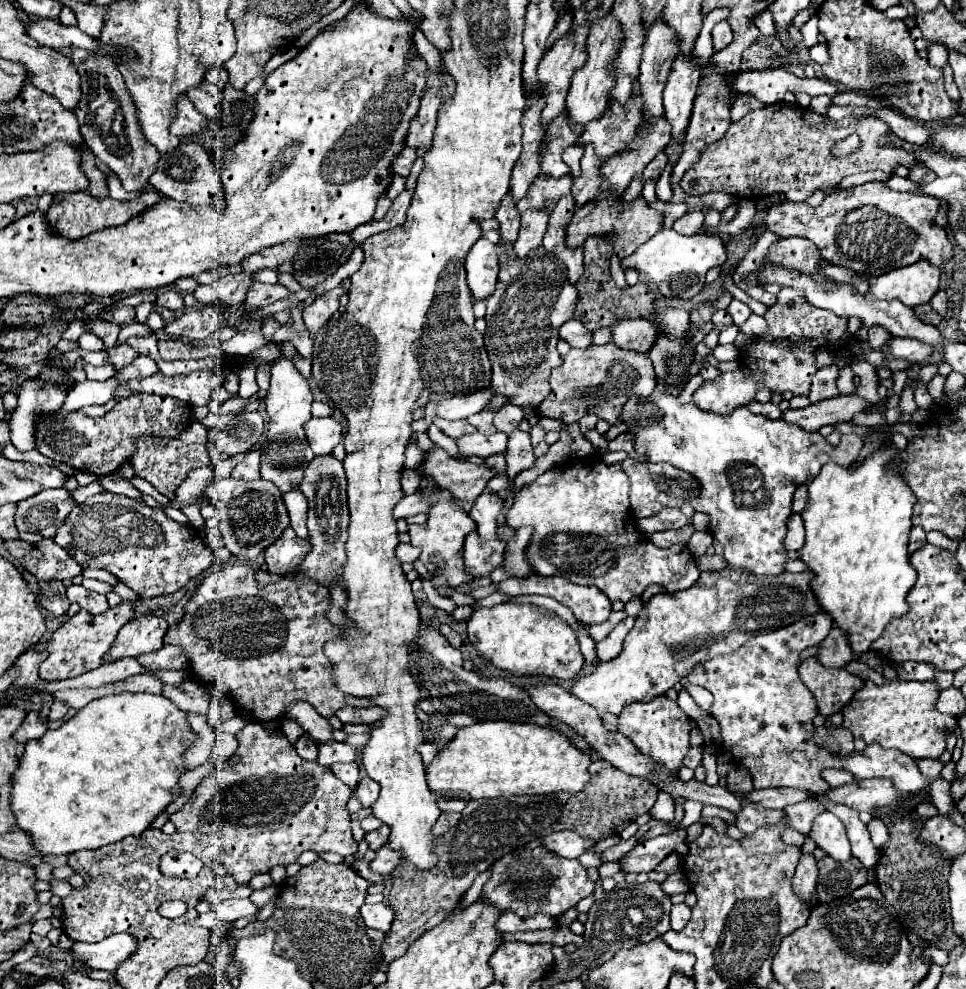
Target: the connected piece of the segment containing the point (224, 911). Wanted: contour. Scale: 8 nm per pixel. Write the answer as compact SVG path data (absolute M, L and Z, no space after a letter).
M229 899L229 901L221 901L219 905L215 905L217 919L229 921L229 923L235 923L237 919L249 917L255 911L257 911L257 907L249 899Z

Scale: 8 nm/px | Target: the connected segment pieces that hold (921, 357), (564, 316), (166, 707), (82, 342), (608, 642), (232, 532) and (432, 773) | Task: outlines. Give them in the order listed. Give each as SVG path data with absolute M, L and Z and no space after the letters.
M897 337L889 339L889 347L893 357L905 359L909 363L923 363L935 351L935 345L929 345L917 339L897 339Z
M503 239L497 243L497 255L499 255L499 283L491 299L485 301L487 305L487 329L485 329L485 349L493 367L493 377L491 377L491 387L495 393L509 393L511 403L517 407L531 407L537 409L539 403L551 393L549 387L549 375L553 367L559 367L563 363L559 351L557 351L557 341L559 341L559 325L569 321L575 311L577 303L577 287L569 281L567 277L567 267L563 265L557 255L545 251L543 247L537 247L529 253L527 259L515 257L513 245L507 245Z
M121 693L121 695L109 695L109 697L101 697L91 701L89 705L85 705L83 709L77 711L75 717L71 717L69 721L65 721L59 729L49 729L43 737L27 741L25 743L25 753L19 759L19 769L11 775L11 811L15 815L17 827L25 833L29 833L29 837L33 839L35 849L41 855L67 855L67 853L75 853L81 849L99 849L103 845L109 843L117 843L129 835L139 837L149 825L151 821L165 811L165 807L175 799L175 795L171 795L169 789L173 789L179 781L179 777L185 773L183 769L183 753L185 753L185 745L187 741L197 741L199 737L193 735L193 729L189 727L185 713L175 707L167 697L163 695L151 695L151 693Z
M83 333L77 343L85 351L101 351L103 349L103 341L99 341L99 337L95 337L93 333Z
M627 617L625 621L621 621L607 639L603 639L601 643L595 645L595 651L597 651L597 657L599 661L611 661L613 657L617 657L621 653L621 645L623 645L623 639L627 637L627 633L631 631L633 627L633 621L635 617Z
M227 477L211 483L207 487L207 495L217 511L219 531L225 539L225 547L233 555L257 559L259 553L263 553L271 543L275 543L289 525L287 509L283 505L283 493L275 489L271 481L237 481L233 477Z
M485 721L471 727L459 729L457 737L449 743L443 753L437 753L433 763L427 769L429 789L441 791L449 797L457 797L459 791L467 791L471 799L497 799L513 795L549 795L557 791L579 793L589 783L589 765L591 755L577 749L567 735L545 725L535 723L509 723L509 721Z

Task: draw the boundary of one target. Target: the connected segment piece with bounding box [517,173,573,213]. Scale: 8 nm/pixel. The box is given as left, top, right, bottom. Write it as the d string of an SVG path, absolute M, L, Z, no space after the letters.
M539 173L535 177L535 181L531 183L527 195L517 203L517 209L521 213L525 209L543 207L549 201L557 201L557 199L561 199L563 195L567 195L571 191L571 185L573 185L573 177L571 175L563 175L563 177L555 179L551 175Z

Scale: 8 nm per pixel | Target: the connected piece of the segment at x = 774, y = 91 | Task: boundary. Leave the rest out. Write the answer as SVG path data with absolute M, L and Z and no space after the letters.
M767 69L767 71L745 71L733 77L733 89L739 93L749 93L763 101L765 105L781 103L783 95L787 91L797 93L809 93L815 95L839 95L843 93L843 87L837 83L831 83L827 79L799 79L783 69Z

